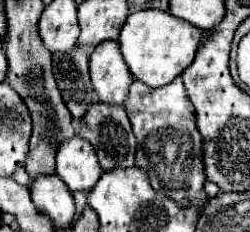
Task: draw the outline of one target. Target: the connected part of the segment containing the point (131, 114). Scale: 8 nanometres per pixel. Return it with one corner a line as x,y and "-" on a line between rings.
180,77
172,83
152,89
140,81
130,85
128,99
124,101
128,119
136,135
136,167
148,173
154,189
164,189
178,205
196,205
202,211
206,203
204,193
204,165
202,165
202,137
196,129
192,101

